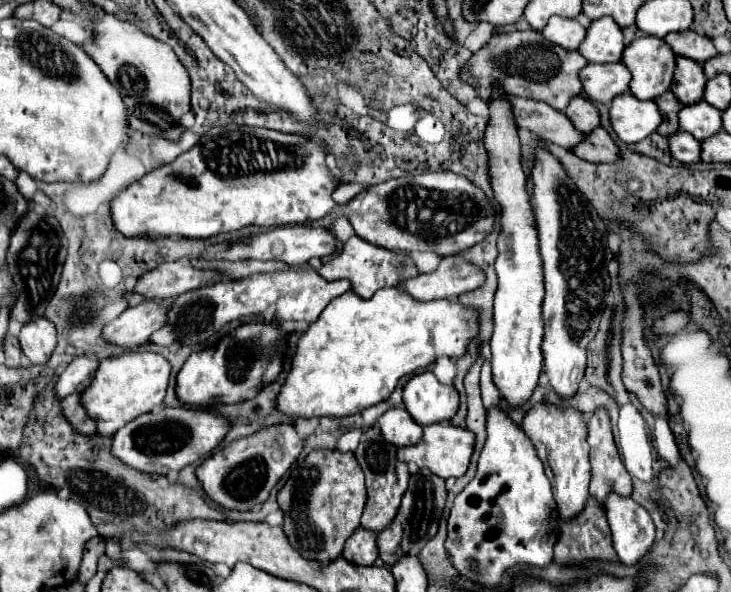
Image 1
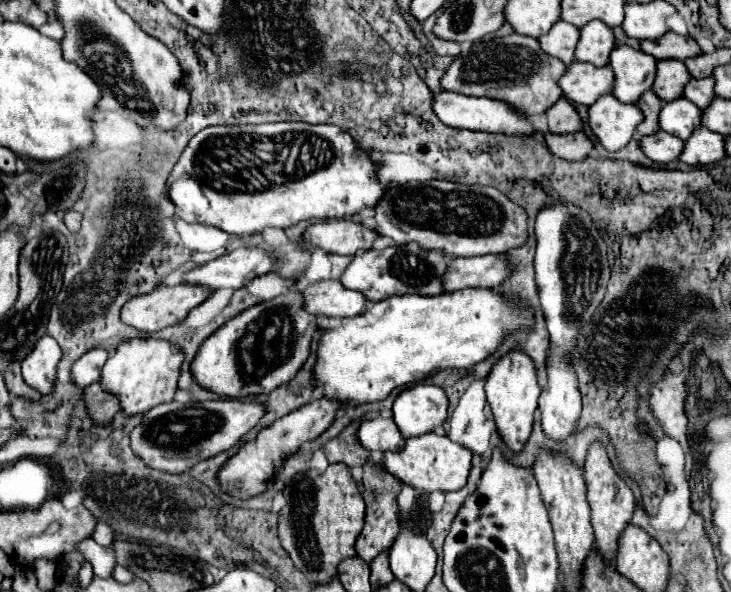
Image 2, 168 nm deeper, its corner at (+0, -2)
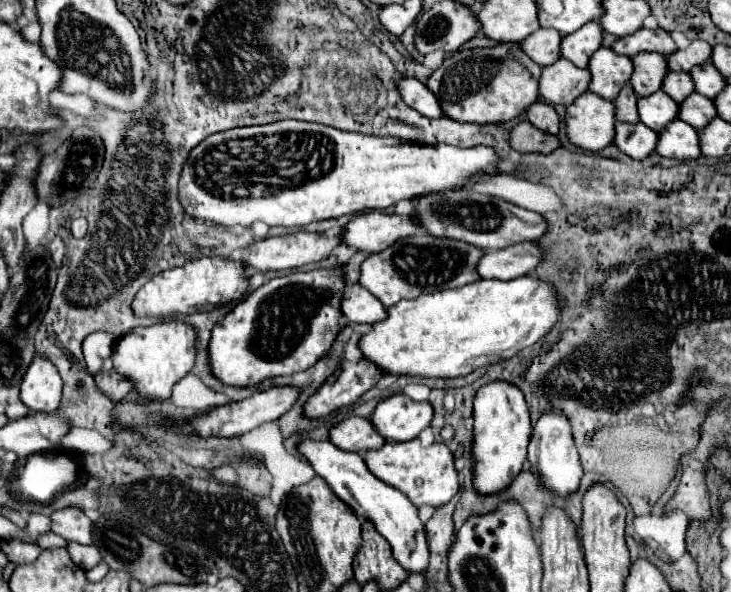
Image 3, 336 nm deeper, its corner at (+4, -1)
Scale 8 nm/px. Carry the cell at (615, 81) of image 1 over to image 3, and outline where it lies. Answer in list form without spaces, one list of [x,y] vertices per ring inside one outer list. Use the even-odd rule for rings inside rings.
[[[558,59],[542,69],[540,97],[550,105],[568,107],[588,89],[588,75],[590,73],[586,69],[576,67],[568,59]]]

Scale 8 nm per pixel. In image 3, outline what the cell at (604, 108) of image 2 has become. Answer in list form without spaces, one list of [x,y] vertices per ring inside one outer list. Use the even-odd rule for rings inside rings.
[[[586,91],[572,105],[566,107],[566,135],[568,141],[580,149],[600,151],[614,139],[616,107],[612,101],[596,97]]]

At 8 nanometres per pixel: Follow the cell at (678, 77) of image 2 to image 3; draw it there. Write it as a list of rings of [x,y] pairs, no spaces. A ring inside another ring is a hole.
[[[640,53],[632,57],[632,63],[634,63],[634,73],[632,73],[630,85],[636,91],[636,95],[646,97],[658,91],[664,75],[668,73],[664,55]]]

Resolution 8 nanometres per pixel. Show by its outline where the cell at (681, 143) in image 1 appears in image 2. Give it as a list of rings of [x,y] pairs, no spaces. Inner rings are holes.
[[[658,130],[656,134],[646,136],[640,146],[648,158],[666,164],[680,158],[680,152],[684,150],[684,140],[676,140],[676,136],[668,136],[664,130]]]

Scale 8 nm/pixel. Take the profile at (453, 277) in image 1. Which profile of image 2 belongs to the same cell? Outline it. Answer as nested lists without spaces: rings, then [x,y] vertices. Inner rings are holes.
[[[500,254],[454,258],[442,276],[442,288],[444,292],[464,288],[498,288],[506,276],[508,268]]]

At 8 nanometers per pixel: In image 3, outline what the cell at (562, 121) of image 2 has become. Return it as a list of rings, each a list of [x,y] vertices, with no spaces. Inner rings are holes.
[[[536,101],[534,107],[528,107],[528,109],[526,109],[526,117],[528,117],[528,121],[530,121],[536,129],[540,129],[540,131],[544,131],[544,133],[550,133],[550,135],[556,135],[556,133],[558,133],[560,119],[558,119],[556,111],[554,111],[548,103]]]

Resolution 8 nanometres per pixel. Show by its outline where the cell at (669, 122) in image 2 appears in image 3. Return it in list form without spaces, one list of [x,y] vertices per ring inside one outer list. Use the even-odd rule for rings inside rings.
[[[656,91],[638,99],[638,115],[646,127],[658,133],[664,129],[664,125],[678,117],[678,103],[664,95],[664,91]]]

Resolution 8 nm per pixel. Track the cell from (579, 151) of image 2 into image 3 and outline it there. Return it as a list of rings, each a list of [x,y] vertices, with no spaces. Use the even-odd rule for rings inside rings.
[[[522,121],[510,131],[510,147],[520,153],[550,153],[556,147],[560,147],[560,141],[556,135],[542,133],[532,123]]]

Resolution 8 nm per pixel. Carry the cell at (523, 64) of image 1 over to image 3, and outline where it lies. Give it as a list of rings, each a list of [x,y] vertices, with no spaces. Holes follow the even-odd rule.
[[[512,43],[488,49],[456,51],[444,59],[426,85],[436,95],[444,117],[452,121],[478,125],[510,121],[538,101],[538,81],[520,61],[526,61],[526,57],[522,53],[514,53]]]

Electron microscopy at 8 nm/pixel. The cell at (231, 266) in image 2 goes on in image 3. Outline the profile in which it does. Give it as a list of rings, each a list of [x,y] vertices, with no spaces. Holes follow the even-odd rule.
[[[298,231],[298,233],[292,233],[292,235],[284,235],[284,237],[268,237],[268,239],[262,239],[262,241],[256,241],[252,243],[250,247],[250,255],[248,259],[244,261],[248,267],[256,269],[256,271],[268,271],[268,269],[300,269],[308,263],[314,263],[314,261],[322,261],[322,259],[328,259],[330,253],[342,245],[342,235],[324,235],[324,233],[308,233],[308,231]]]

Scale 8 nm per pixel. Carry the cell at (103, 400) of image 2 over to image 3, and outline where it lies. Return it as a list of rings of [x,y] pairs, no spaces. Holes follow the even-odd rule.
[[[102,369],[94,375],[98,387],[114,401],[120,401],[124,399],[134,387],[132,387],[132,381],[130,379],[124,379],[122,375],[118,375],[116,369]]]

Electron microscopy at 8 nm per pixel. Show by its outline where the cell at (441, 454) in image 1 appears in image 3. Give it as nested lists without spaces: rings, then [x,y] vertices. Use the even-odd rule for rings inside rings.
[[[412,439],[406,443],[386,441],[384,447],[376,451],[366,451],[364,461],[372,475],[402,491],[416,507],[420,505],[430,505],[434,509],[442,507],[460,489],[458,473],[454,469],[454,457],[446,443],[432,443],[430,447],[422,447],[420,439]]]

